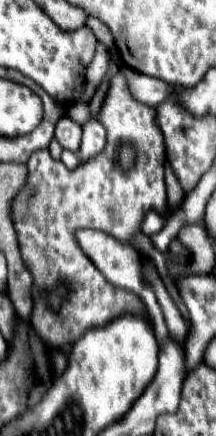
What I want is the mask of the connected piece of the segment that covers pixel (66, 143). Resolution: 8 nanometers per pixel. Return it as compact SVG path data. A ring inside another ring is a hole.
M61 117L61 121L57 121L57 125L55 125L55 139L59 141L59 145L63 149L69 149L73 153L79 153L81 125L77 125L69 117Z

